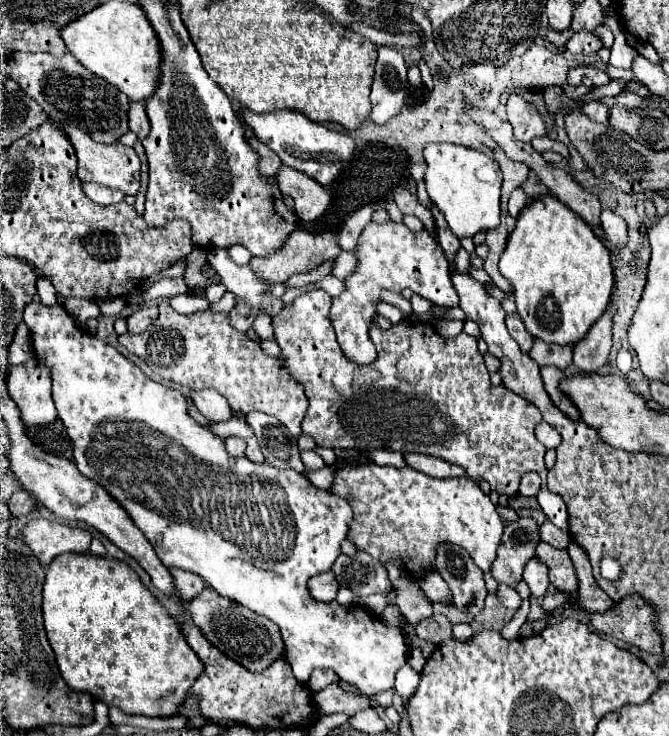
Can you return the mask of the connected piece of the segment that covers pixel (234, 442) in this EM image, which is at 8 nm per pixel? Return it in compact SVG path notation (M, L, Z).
M235 436L225 438L225 448L231 456L243 456L245 454L245 442L241 438L235 438Z

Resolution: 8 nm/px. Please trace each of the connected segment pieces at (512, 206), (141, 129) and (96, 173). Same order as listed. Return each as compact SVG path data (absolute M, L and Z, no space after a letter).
M517 188L509 198L509 216L515 220L519 216L519 212L525 208L525 204L527 204L527 196L521 188Z
M133 102L129 108L129 130L135 132L139 140L143 140L149 134L149 118L141 102Z
M61 126L61 130L67 134L71 146L77 154L77 176L81 182L97 182L109 188L117 188L125 194L135 196L139 190L139 156L131 146L123 146L121 142L113 144L97 144L91 140L91 136L75 126Z

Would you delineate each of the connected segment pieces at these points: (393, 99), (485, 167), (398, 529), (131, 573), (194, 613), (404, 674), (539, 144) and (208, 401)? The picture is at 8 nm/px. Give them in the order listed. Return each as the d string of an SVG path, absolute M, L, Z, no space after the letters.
M379 46L379 58L373 74L371 88L371 114L369 120L373 124L389 124L399 116L401 106L405 104L405 92L409 88L407 82L407 66L401 52Z
M427 144L423 156L427 162L423 178L427 192L431 202L443 212L455 236L475 236L479 230L491 230L499 226L501 170L493 158L479 150L457 144Z
M359 464L351 468L339 468L335 472L333 484L327 492L333 492L337 496L343 496L351 508L353 508L353 522L349 526L347 538L355 544L357 550L367 552L379 562L387 560L401 560L403 568L415 578L421 578L429 572L433 572L435 564L435 550L443 542L459 544L469 552L473 562L483 570L489 572L491 564L495 560L495 550L501 542L503 534L503 522L489 500L489 496L479 488L479 484L467 476L463 478L431 478L423 472L413 470L411 466L395 468L395 466L377 466L377 464Z
M61 554L57 556L45 570L45 584L43 584L43 620L45 620L45 632L49 638L49 644L55 652L57 666L61 670L63 680L71 686L75 692L89 692L91 696L103 700L107 706L117 706L125 714L145 714L145 716L173 716L185 702L189 688L197 680L197 676L203 672L203 664L199 662L197 654L187 646L185 636L181 634L181 628L171 618L171 614L157 602L157 598L141 584L139 576L133 568L129 568L125 562L113 560L109 556L93 556L93 554Z
M205 588L201 594L197 594L187 604L187 612L191 614L193 624L199 626L199 630L203 630L203 636L215 648L219 648L223 654L227 654L227 658L239 662L241 666L245 666L251 672L265 670L275 658L283 656L283 652L285 652L279 628L271 620L257 616L255 612L247 610L245 606L239 606L237 602L231 602L229 598L215 594L215 590L211 590L211 588Z
M403 666L403 668L397 672L397 676L395 676L395 692L397 692L403 700L411 698L411 694L417 690L419 678L421 678L421 676L419 676L411 666Z
M541 136L541 138L531 140L531 146L533 146L539 154L545 152L545 150L557 150L559 154L563 154L565 158L569 158L569 150L567 150L567 146L561 144L561 142L553 142L549 136Z
M193 390L189 394L189 398L193 400L195 408L209 420L221 422L221 420L229 420L233 416L227 398L223 398L217 390Z

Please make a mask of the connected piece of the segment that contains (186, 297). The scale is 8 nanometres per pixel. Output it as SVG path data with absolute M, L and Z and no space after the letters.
M193 292L175 296L175 298L171 298L169 304L179 312L197 312L197 310L207 310L211 306L211 302L205 296L197 296Z

